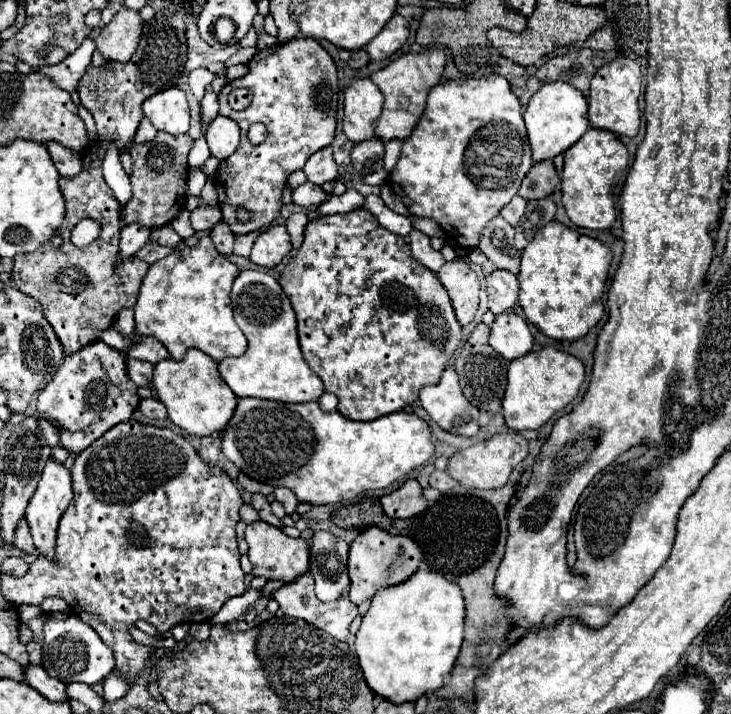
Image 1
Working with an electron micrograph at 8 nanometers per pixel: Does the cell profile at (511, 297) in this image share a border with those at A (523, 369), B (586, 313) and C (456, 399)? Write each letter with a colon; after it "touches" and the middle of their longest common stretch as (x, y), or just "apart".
A: apart
B: touches (518, 288)
C: apart

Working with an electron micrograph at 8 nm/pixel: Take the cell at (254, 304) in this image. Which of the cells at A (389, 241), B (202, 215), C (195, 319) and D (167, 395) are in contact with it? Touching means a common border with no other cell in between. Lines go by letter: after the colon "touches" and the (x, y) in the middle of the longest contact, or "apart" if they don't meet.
A: touches (298, 336)
B: apart
C: touches (236, 323)
D: touches (225, 382)

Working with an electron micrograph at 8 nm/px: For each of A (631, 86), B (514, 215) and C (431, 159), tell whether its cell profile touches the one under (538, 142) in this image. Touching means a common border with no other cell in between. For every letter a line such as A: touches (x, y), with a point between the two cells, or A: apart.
A: touches (587, 111)
B: apart
C: touches (527, 135)

